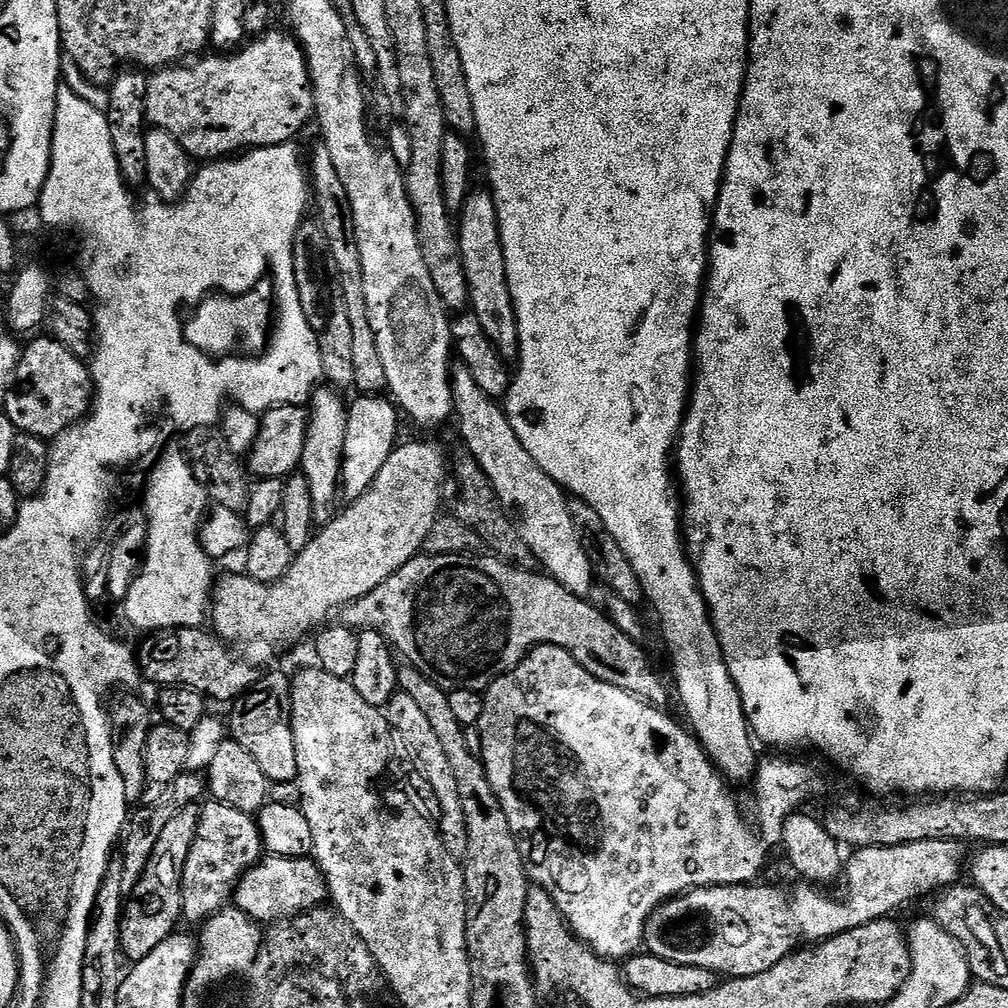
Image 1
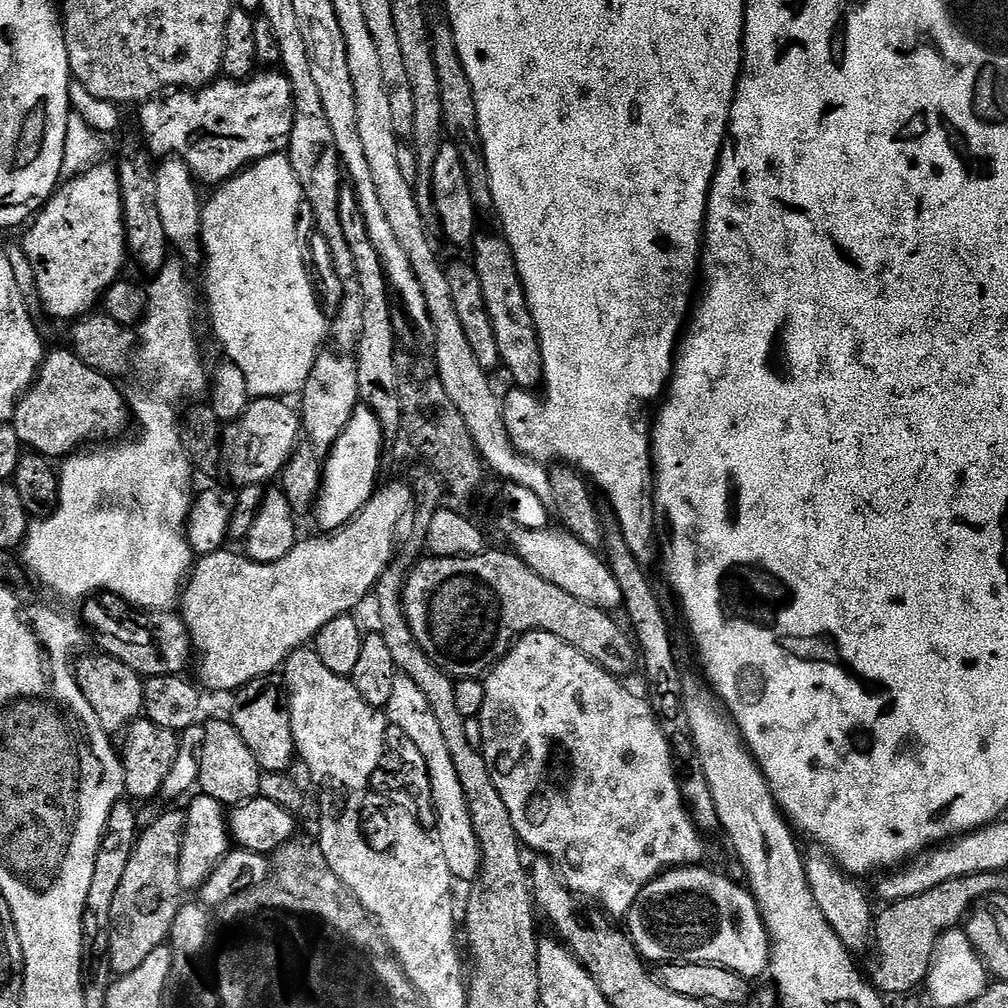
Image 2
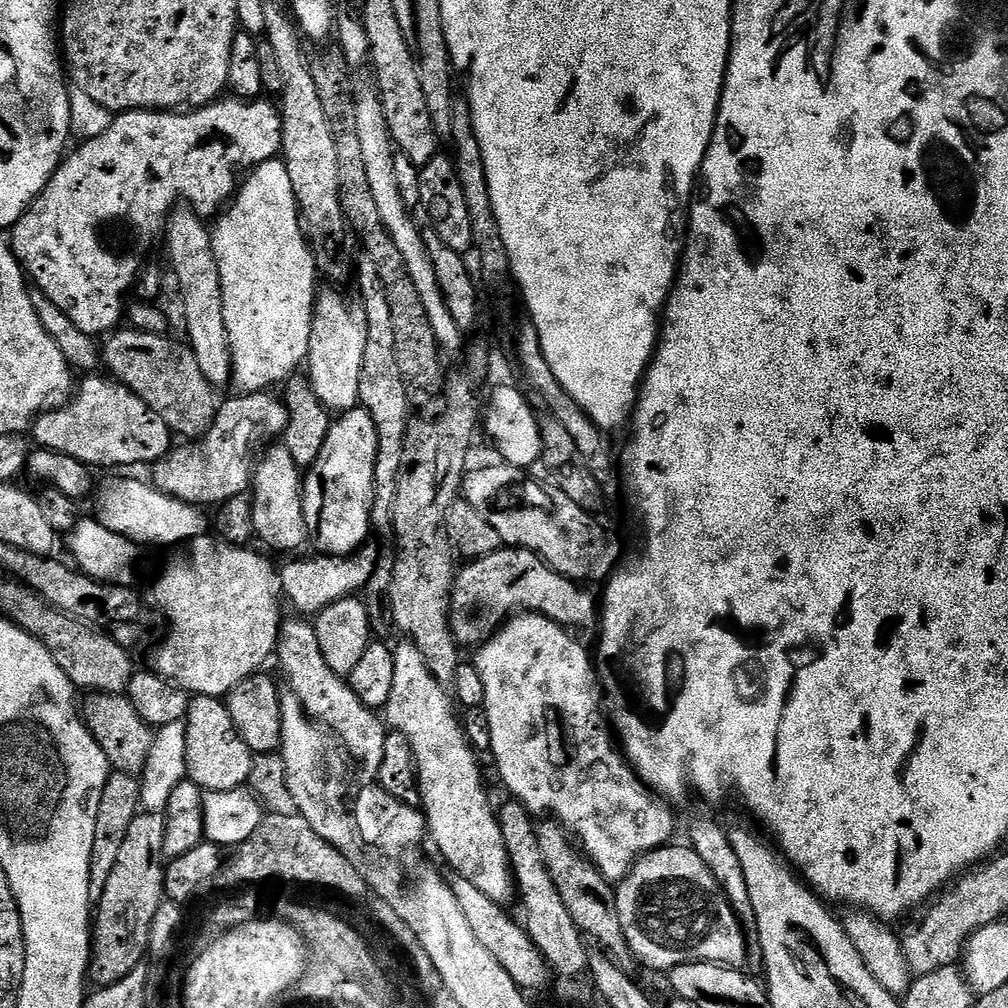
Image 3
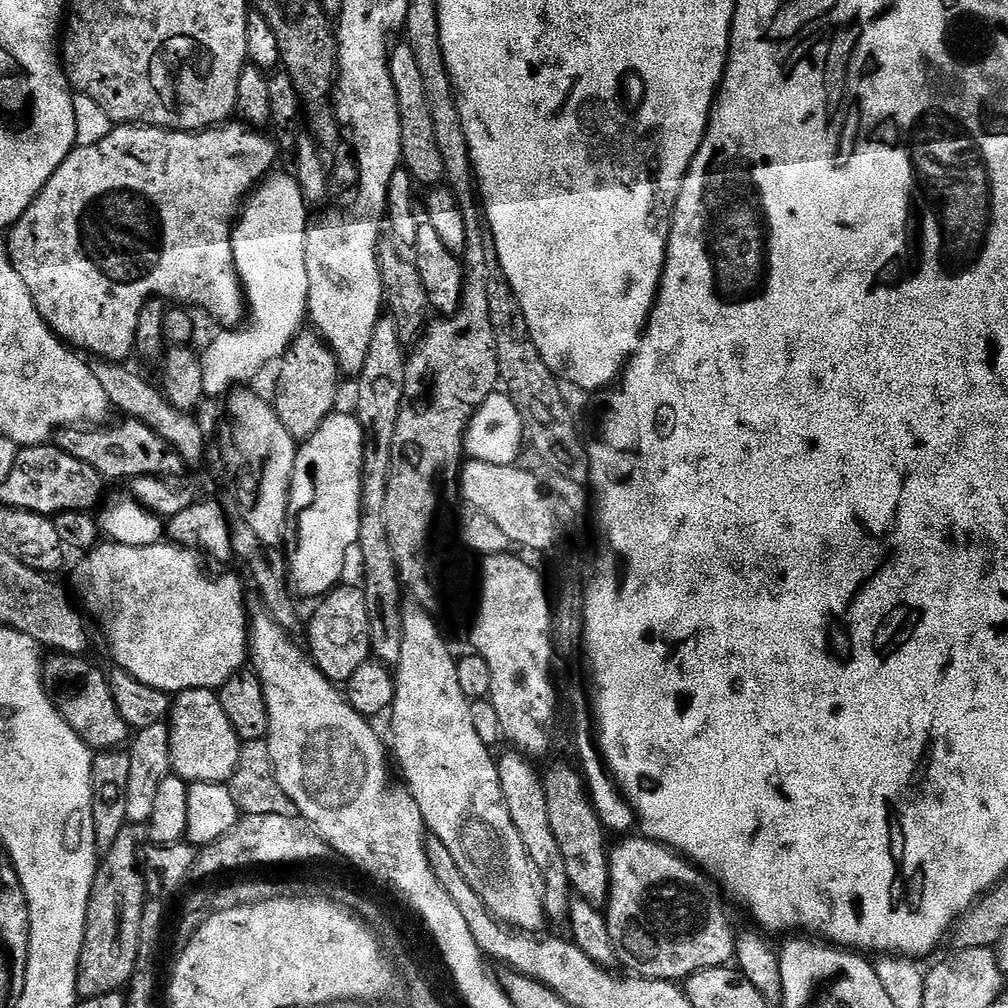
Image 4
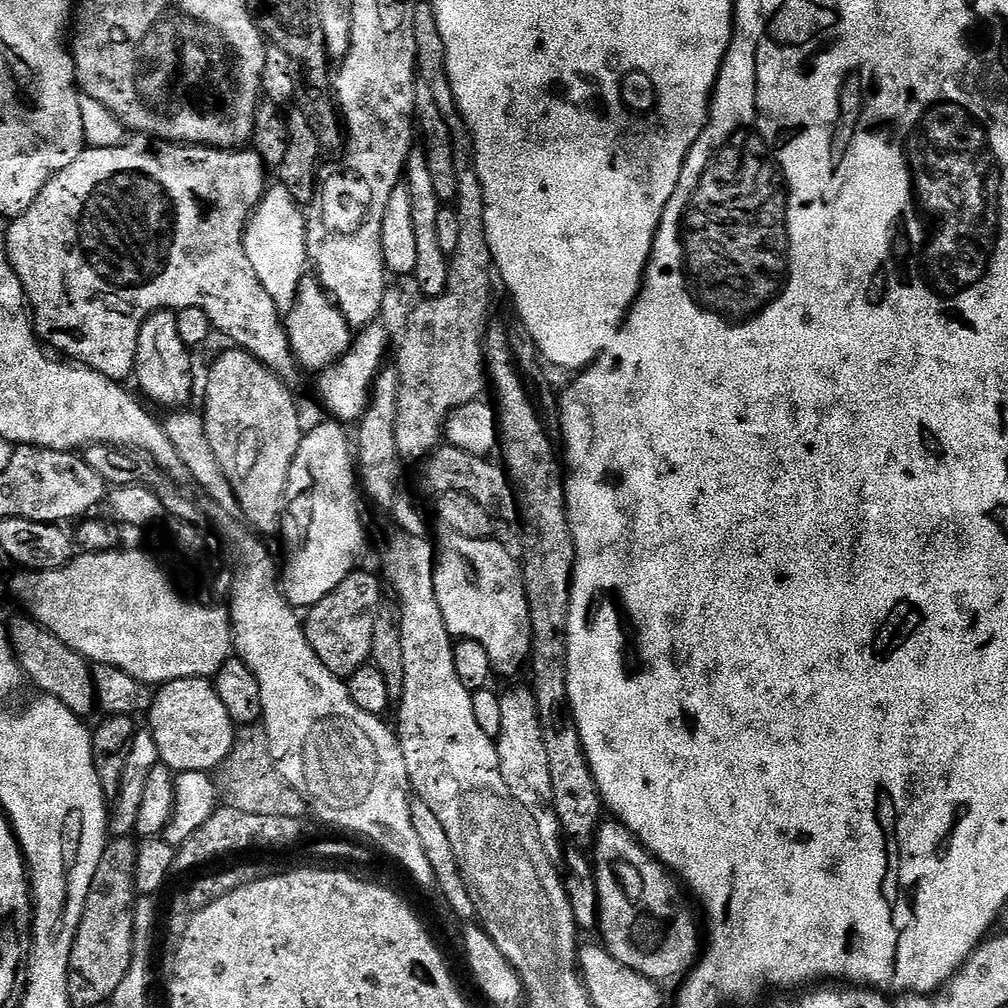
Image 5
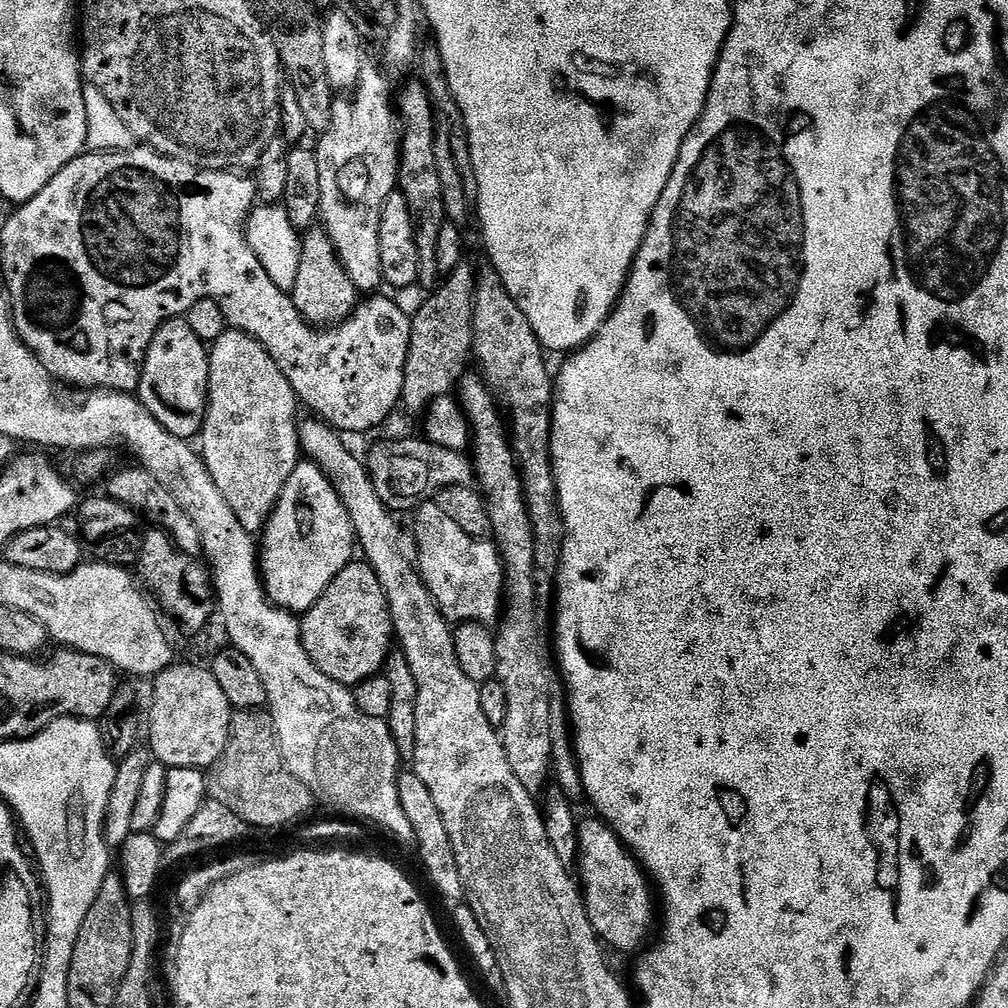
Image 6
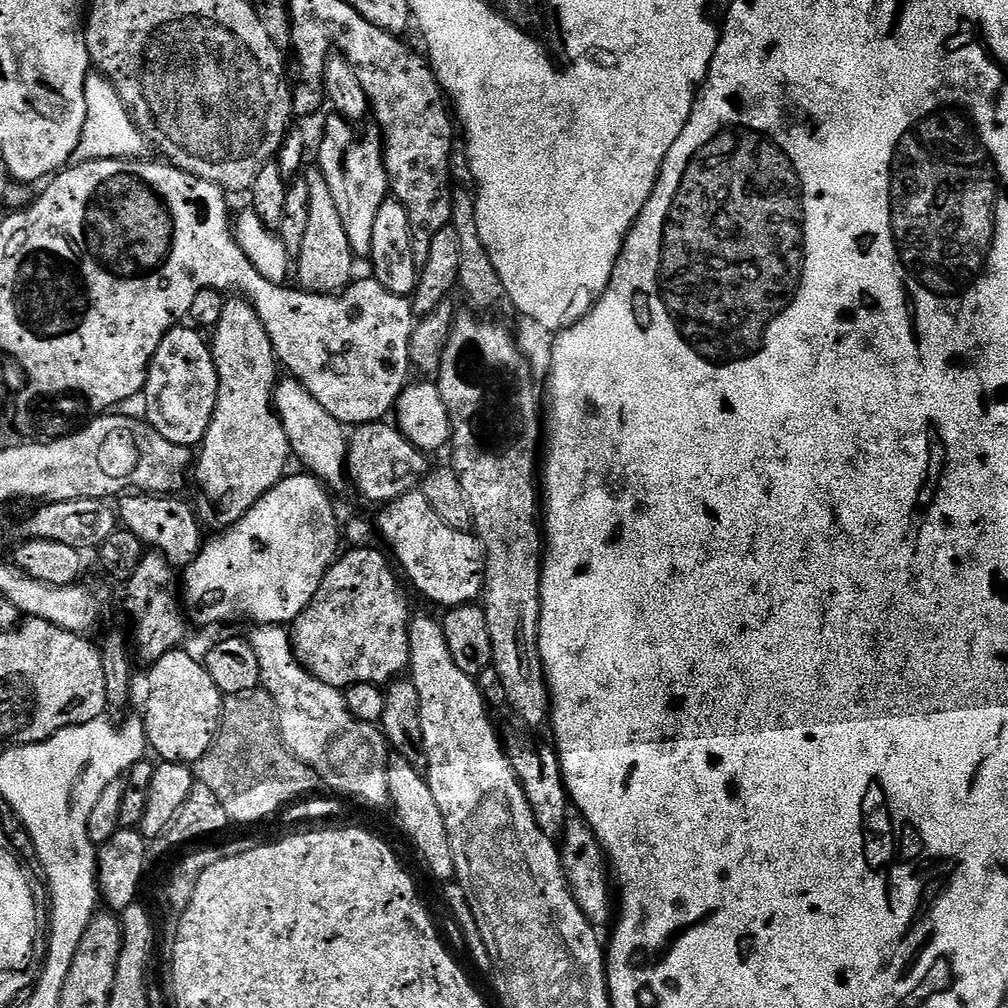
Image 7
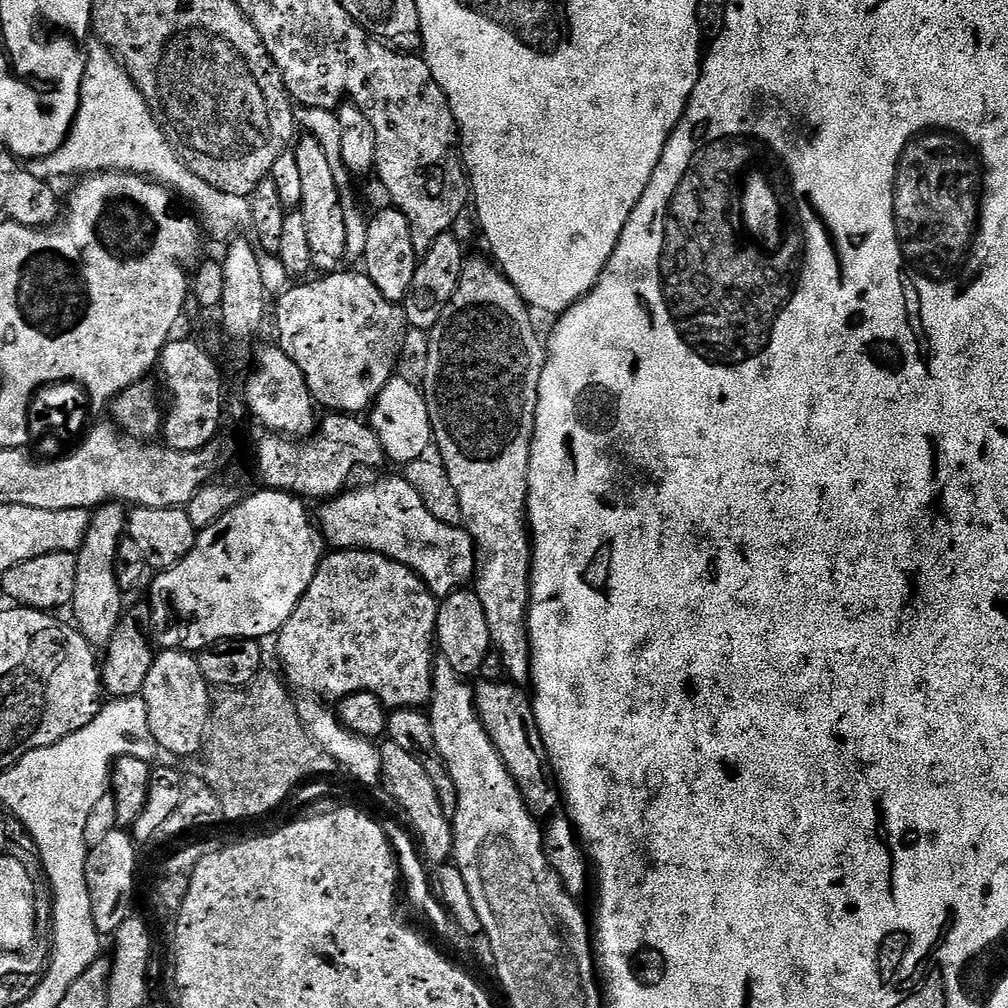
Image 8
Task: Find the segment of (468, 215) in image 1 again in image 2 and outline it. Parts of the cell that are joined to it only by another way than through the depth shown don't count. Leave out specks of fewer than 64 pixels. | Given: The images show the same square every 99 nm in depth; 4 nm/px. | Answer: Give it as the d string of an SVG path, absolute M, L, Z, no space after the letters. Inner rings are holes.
M477 235L470 245L470 263L476 272L479 285L482 286L482 298L486 298L486 314L490 314L490 326L494 326L494 342L498 342L498 354L503 371L508 371L508 376L513 380L515 387L520 390L536 390L544 382L544 363L542 362L542 350L540 339L534 326L534 318L530 314L528 299L524 293L524 287L518 274L518 266L512 257L512 247L503 235L484 236Z

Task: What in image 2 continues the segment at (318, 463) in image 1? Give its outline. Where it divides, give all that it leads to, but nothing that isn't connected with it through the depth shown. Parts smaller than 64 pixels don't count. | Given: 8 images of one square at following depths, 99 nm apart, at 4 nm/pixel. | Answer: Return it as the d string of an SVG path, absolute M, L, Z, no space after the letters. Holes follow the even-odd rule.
M332 350L321 351L306 378L299 400L303 439L317 458L323 458L334 442L338 442L338 434L346 430L346 422L350 422L354 410L361 403L355 359L345 358Z

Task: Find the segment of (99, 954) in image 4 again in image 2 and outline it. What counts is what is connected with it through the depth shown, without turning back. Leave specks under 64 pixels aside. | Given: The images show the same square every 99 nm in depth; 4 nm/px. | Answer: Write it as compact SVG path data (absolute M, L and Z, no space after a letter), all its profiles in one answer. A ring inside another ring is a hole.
M183 811L163 812L154 822L143 825L136 837L122 882L114 895L110 911L108 967L117 977L130 974L146 962L154 950L165 947L171 937L174 918L182 903L182 889L178 878L178 858L184 837Z

